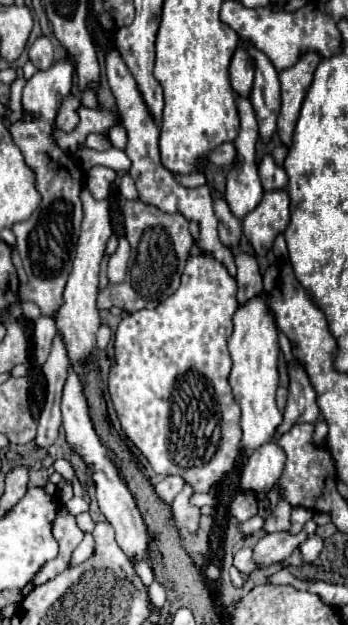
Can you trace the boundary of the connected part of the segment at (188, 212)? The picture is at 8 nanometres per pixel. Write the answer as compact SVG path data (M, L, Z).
M109 49L107 59L105 59L105 65L107 65L107 81L109 81L109 87L111 87L111 91L115 95L115 101L117 101L121 125L127 131L127 147L125 147L125 153L131 159L129 175L135 181L135 187L139 191L139 199L143 203L149 203L149 205L159 207L165 213L181 213L189 221L197 221L201 225L201 235L197 239L201 251L213 255L215 259L219 259L229 269L229 273L235 277L233 253L227 247L223 247L223 243L217 237L217 217L213 213L211 189L207 185L201 185L201 187L195 187L195 189L187 189L187 187L179 185L173 179L173 175L161 163L161 155L159 155L159 129L153 123L153 119L151 119L151 115L149 115L143 99L141 99L141 93L137 91L137 83L135 83L133 75L129 73L127 65L123 63L123 59L121 59L121 55L119 55L117 49Z

